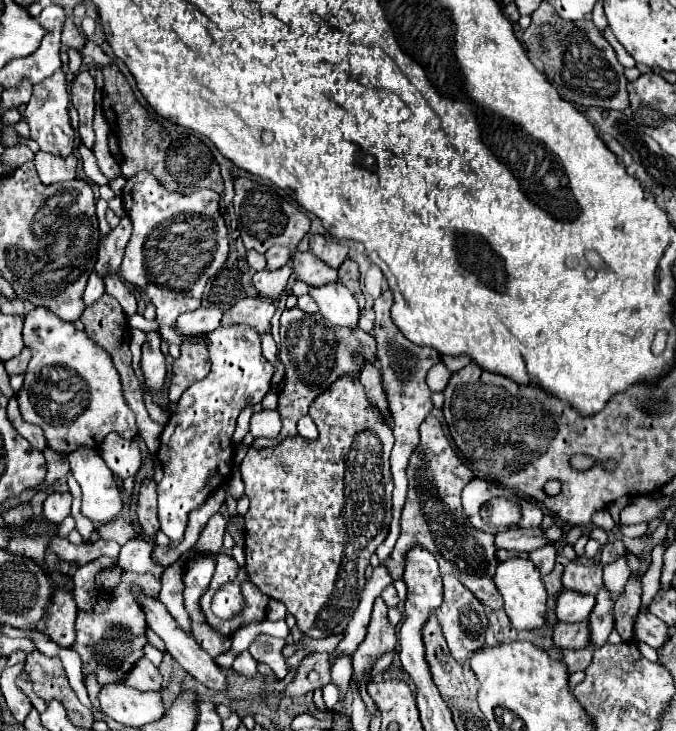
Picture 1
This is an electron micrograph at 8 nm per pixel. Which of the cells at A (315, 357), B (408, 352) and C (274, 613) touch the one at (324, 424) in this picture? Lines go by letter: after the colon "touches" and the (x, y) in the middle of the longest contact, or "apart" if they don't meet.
A: touches (329, 387)
B: touches (393, 487)
C: touches (281, 602)

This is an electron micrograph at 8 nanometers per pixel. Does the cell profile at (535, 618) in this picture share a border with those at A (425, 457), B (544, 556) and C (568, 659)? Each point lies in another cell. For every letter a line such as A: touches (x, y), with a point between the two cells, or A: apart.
A: touches (496, 586)
B: touches (536, 567)
C: apart

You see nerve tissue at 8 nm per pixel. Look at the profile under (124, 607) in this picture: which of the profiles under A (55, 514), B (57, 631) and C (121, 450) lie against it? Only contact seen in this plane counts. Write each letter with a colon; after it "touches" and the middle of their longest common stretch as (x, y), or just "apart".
A: apart
B: touches (75, 629)
C: apart

